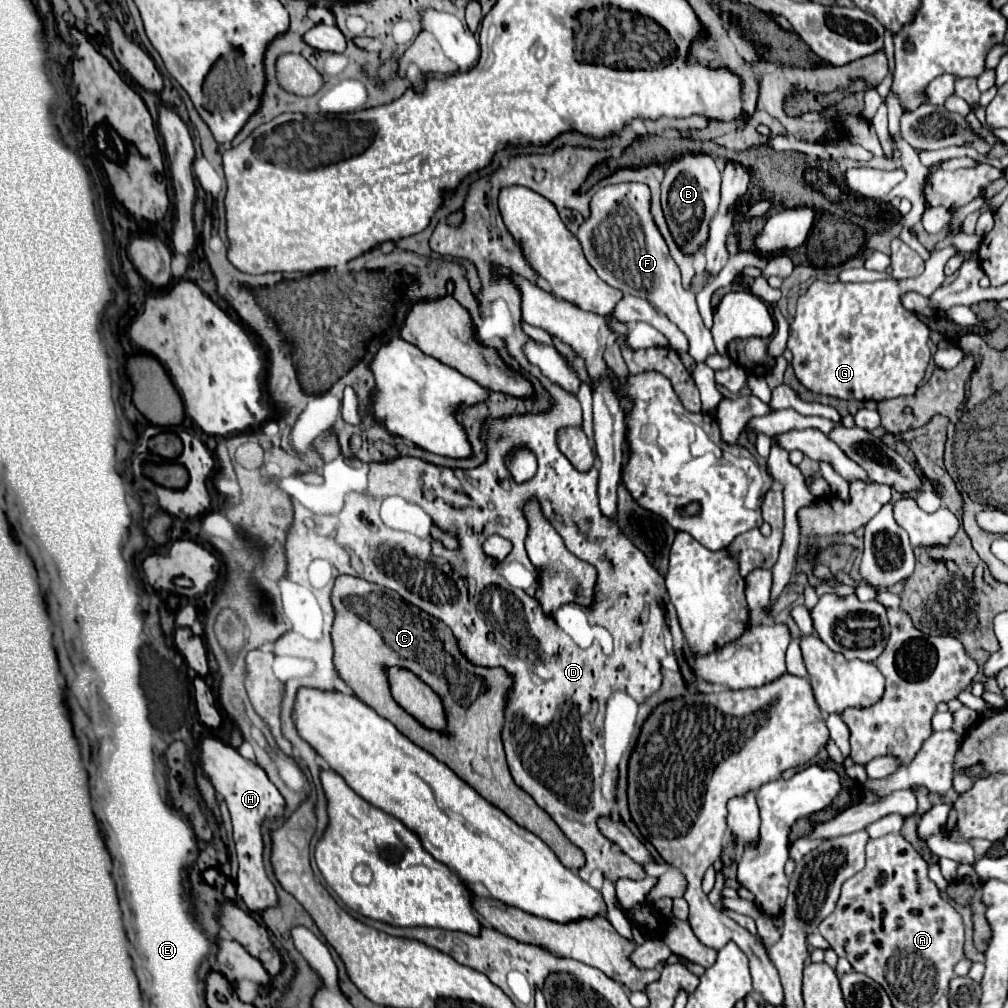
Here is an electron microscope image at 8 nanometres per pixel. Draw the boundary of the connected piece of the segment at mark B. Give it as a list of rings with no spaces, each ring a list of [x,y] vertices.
[[[685,154],[675,164],[665,166],[665,178],[661,182],[661,208],[671,230],[675,244],[685,254],[699,252],[709,236],[709,222],[719,204],[721,172],[709,154]]]

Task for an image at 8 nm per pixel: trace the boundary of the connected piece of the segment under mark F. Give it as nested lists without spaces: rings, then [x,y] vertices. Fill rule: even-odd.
[[[627,182],[597,190],[591,200],[591,216],[581,224],[577,238],[583,246],[587,262],[603,282],[621,290],[623,294],[649,300],[685,334],[689,340],[689,354],[697,364],[705,362],[711,354],[717,354],[711,330],[705,328],[699,316],[695,294],[681,286],[679,268],[669,256],[665,240],[653,224],[649,212],[649,188],[645,184]]]

